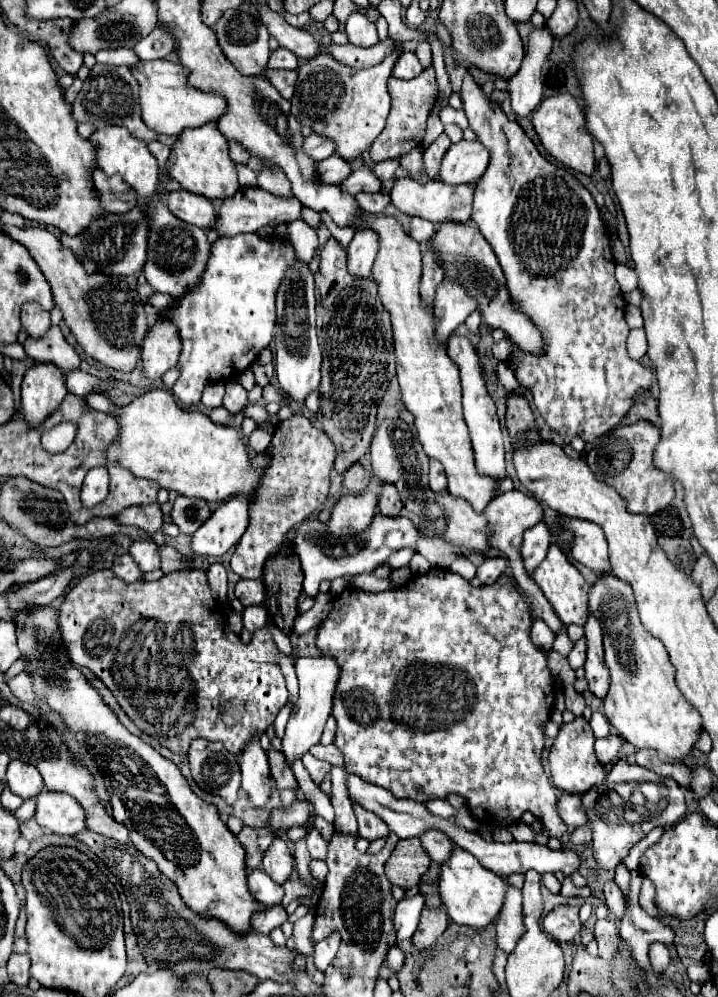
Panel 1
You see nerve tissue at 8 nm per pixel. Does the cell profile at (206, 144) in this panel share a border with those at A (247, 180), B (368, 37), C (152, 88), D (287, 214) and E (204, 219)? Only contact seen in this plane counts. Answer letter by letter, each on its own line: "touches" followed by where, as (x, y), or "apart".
A: touches (237, 176)
B: apart
C: touches (196, 126)
D: touches (229, 196)
E: touches (198, 194)

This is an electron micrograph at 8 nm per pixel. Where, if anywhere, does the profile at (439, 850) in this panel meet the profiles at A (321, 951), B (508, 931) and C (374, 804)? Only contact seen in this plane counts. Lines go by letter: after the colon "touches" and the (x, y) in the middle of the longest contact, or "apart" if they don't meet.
A: apart
B: apart
C: touches (426, 829)

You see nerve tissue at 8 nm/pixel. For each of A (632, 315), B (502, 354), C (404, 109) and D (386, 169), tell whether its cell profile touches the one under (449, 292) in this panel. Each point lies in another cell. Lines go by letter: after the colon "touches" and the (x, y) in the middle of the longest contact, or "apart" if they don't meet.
A: apart
B: apart
C: apart
D: apart

